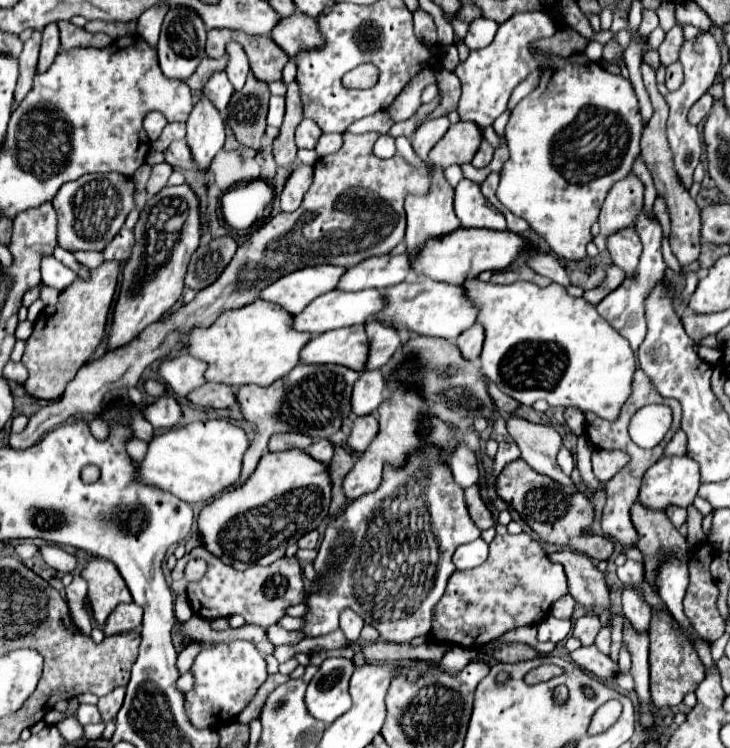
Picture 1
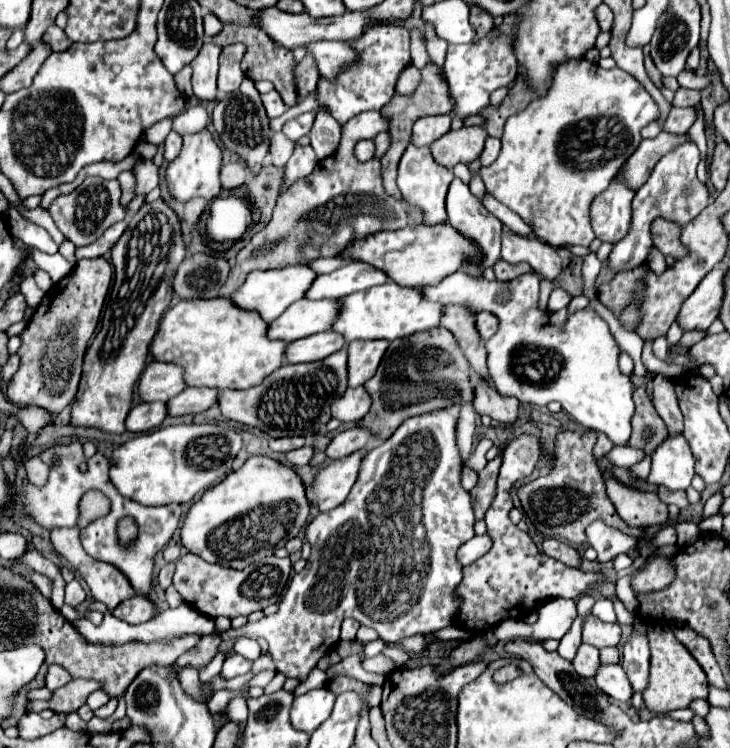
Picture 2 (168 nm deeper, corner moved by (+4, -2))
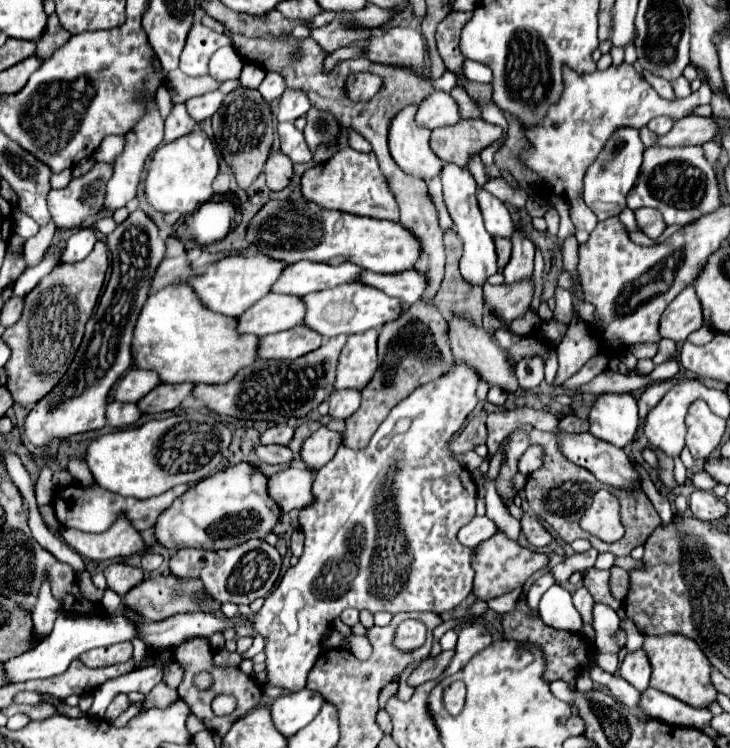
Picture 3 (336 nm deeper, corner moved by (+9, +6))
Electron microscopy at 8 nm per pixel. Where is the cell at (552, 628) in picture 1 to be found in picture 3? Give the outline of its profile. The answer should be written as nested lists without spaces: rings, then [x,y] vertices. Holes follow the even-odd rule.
[[[550,586],[544,592],[544,596],[540,598],[538,612],[542,622],[550,628],[568,632],[578,632],[578,628],[582,628],[582,618],[572,604],[572,596],[562,586]]]

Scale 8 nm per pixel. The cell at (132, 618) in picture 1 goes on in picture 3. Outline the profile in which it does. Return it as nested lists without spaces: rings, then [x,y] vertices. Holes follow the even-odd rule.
[[[150,576],[134,586],[124,598],[122,604],[138,612],[148,622],[164,620],[166,616],[204,610],[192,602],[192,594],[204,594],[194,580],[174,580],[172,576]]]

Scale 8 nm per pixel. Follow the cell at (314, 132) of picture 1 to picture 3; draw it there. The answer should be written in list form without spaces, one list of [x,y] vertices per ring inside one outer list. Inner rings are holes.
[[[284,92],[278,104],[278,122],[294,122],[300,116],[306,116],[310,102],[302,92]]]

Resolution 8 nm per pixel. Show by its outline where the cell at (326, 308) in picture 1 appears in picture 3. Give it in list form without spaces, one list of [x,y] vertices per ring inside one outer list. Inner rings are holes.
[[[270,294],[258,300],[250,312],[244,312],[238,320],[238,332],[244,334],[256,334],[256,336],[268,336],[274,332],[282,332],[288,328],[294,328],[304,322],[306,304],[300,296],[288,296],[288,294]]]

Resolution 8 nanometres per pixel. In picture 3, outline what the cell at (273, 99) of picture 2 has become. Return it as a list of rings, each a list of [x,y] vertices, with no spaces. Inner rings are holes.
[[[270,72],[266,74],[266,78],[262,80],[262,84],[258,86],[258,92],[262,94],[262,98],[266,102],[274,102],[278,100],[286,90],[286,84],[282,84],[282,78],[276,74],[276,72]]]

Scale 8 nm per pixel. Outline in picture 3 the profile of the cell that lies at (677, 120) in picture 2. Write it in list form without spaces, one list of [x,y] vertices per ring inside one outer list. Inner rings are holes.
[[[658,116],[658,118],[648,122],[648,128],[652,132],[656,132],[656,134],[664,134],[664,132],[668,132],[672,128],[672,124],[674,124],[674,120],[670,120],[670,116]]]

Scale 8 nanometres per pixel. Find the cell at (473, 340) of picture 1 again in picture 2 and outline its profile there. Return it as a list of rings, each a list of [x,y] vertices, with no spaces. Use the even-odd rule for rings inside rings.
[[[489,312],[477,314],[477,330],[483,340],[489,340],[497,332],[497,328],[499,328],[499,320],[495,320],[495,316],[491,316]]]

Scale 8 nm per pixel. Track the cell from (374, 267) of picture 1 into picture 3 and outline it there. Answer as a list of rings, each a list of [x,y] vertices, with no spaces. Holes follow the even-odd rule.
[[[296,262],[278,278],[272,292],[278,294],[294,294],[306,296],[310,292],[334,288],[336,284],[352,284],[358,282],[362,268],[352,262],[342,262],[338,266],[322,264],[322,262]]]

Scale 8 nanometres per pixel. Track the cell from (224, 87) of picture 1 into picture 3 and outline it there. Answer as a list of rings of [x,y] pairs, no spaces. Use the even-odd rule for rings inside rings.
[[[196,22],[194,28],[190,30],[190,36],[186,40],[186,48],[180,56],[180,70],[188,76],[194,76],[194,78],[206,76],[208,62],[210,62],[212,54],[226,44],[230,44],[230,40],[226,40],[226,36],[222,36],[218,32],[210,32],[210,28]]]

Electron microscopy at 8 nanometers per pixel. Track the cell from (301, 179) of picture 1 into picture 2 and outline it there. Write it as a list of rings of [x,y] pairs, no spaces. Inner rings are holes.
[[[295,144],[295,152],[289,158],[287,166],[285,166],[285,184],[283,184],[283,190],[281,192],[285,192],[295,180],[311,174],[317,162],[319,162],[319,158],[315,156],[315,152],[313,152],[311,146]]]

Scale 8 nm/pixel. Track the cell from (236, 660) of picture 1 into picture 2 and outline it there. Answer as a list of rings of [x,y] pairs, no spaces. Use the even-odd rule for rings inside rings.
[[[229,654],[229,658],[225,660],[223,664],[223,670],[221,670],[221,678],[229,680],[229,678],[235,678],[239,674],[247,674],[253,666],[253,660],[247,660],[239,654]]]

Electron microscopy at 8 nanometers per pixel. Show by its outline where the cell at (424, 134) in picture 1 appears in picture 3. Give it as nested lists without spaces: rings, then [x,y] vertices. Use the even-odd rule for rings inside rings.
[[[432,92],[416,112],[416,124],[430,130],[456,124],[458,120],[458,104],[446,92]]]

